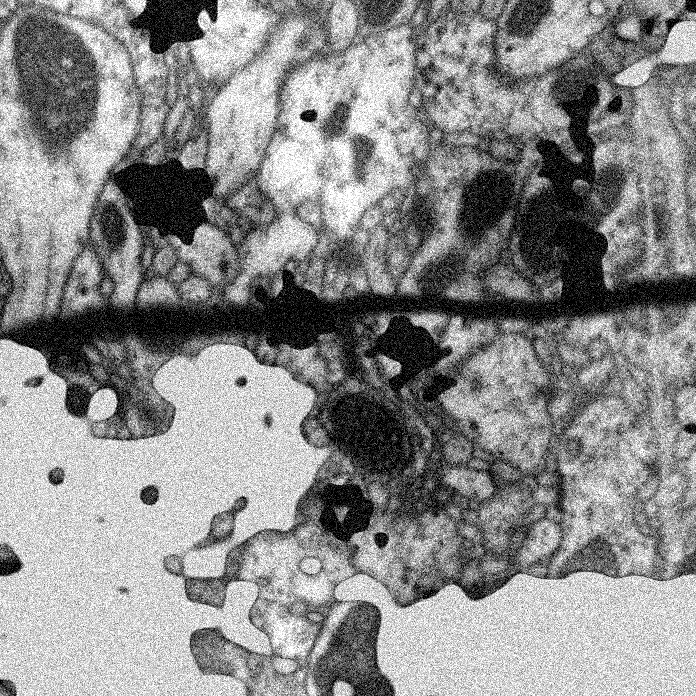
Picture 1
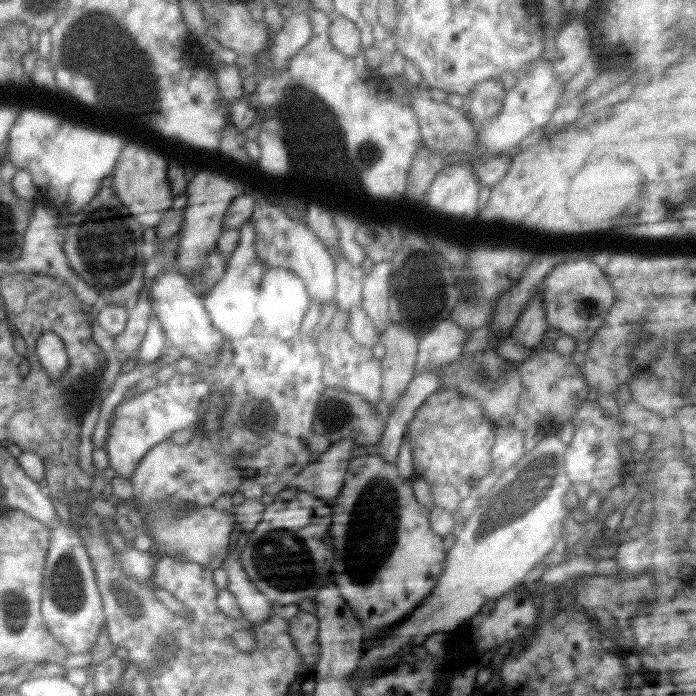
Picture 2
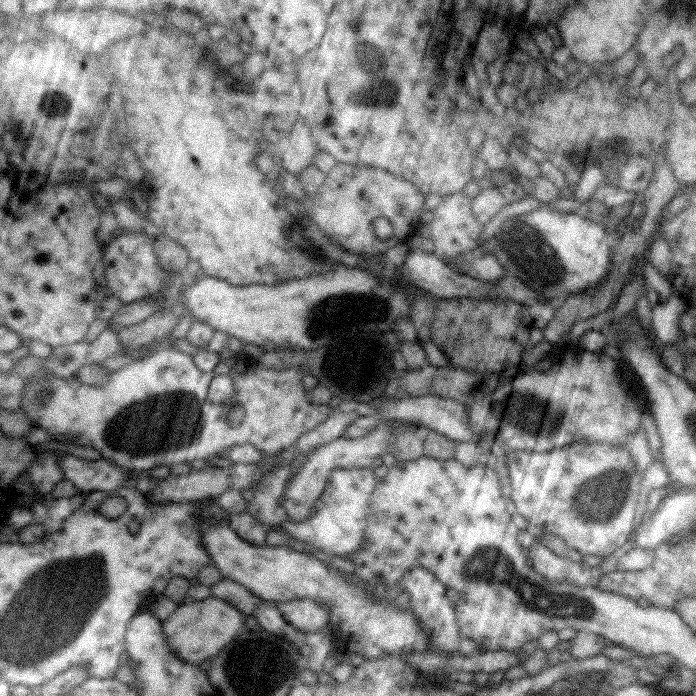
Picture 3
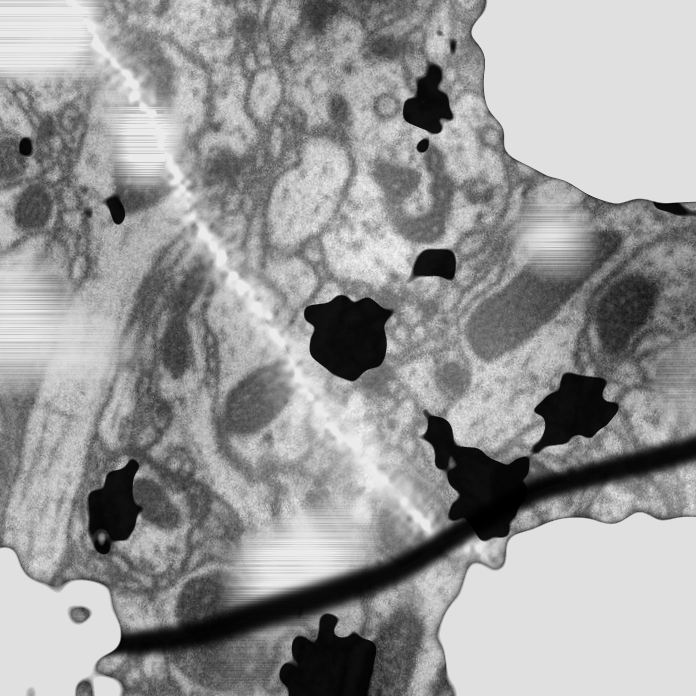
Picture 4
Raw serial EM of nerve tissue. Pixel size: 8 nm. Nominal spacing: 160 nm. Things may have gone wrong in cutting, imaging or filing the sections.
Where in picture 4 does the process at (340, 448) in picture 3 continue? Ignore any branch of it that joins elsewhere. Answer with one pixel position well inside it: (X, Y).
(298, 282)

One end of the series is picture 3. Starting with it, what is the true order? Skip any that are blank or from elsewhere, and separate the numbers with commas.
3, 2, 4, 1

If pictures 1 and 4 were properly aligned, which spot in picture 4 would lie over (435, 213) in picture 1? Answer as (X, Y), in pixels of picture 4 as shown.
(506, 274)

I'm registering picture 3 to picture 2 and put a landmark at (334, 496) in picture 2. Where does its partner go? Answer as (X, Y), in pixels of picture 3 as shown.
(525, 453)

